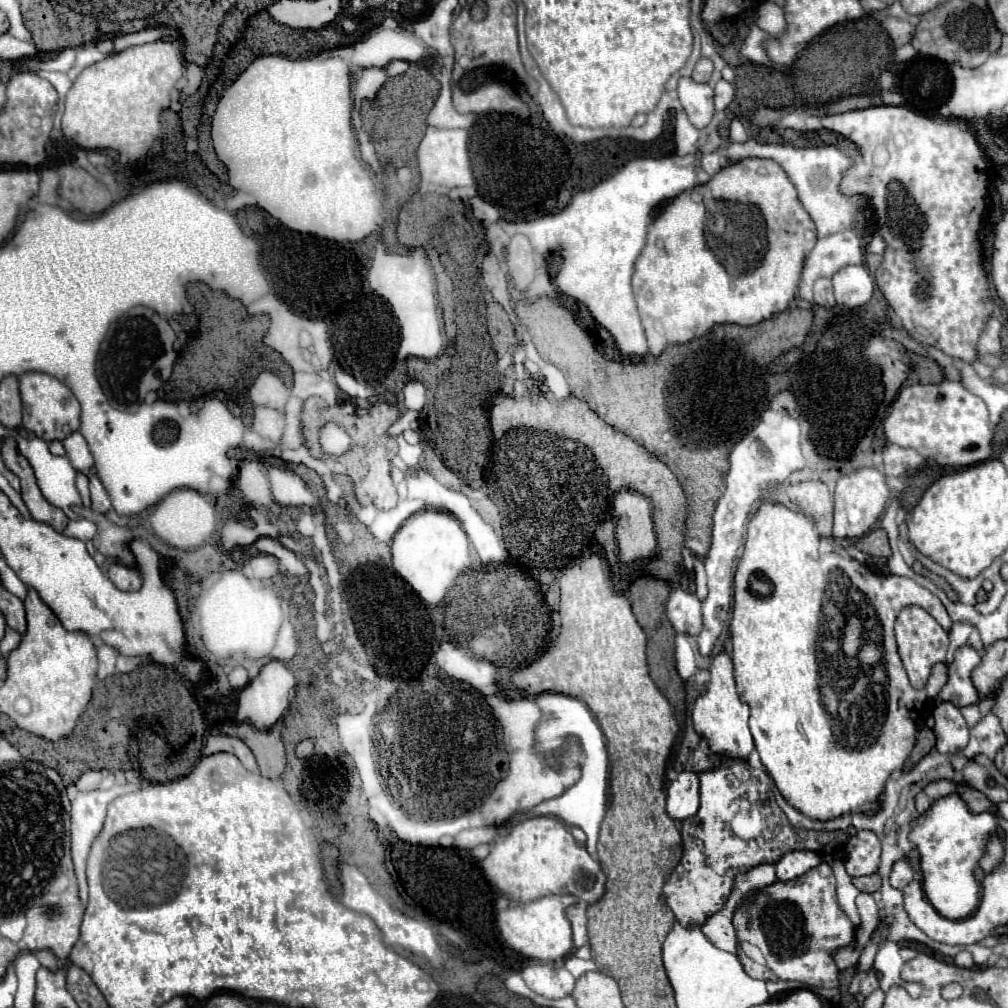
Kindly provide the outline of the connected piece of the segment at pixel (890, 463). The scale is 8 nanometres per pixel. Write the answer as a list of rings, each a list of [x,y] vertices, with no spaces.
[[[890,442],[884,446],[882,456],[884,456],[884,472],[888,476],[902,476],[908,470],[916,470],[918,466],[924,464],[924,458],[916,450],[902,448]]]

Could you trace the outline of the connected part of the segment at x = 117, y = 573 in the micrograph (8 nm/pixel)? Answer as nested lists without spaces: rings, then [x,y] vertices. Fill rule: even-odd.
[[[112,564],[108,568],[108,578],[122,590],[140,588],[140,574],[136,568],[128,568],[122,564]]]

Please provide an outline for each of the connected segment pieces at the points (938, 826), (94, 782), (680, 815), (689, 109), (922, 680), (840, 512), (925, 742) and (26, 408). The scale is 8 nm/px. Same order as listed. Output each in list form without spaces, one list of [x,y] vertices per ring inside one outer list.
[[[946,796],[934,802],[926,814],[914,820],[910,840],[920,852],[924,894],[942,916],[958,920],[976,910],[980,902],[980,884],[974,878],[974,870],[978,868],[978,858],[984,854],[986,840],[996,832],[996,828],[998,824],[992,814],[970,814],[960,796]]]
[[[90,770],[90,772],[86,772],[86,774],[80,776],[80,780],[76,782],[76,788],[82,790],[82,792],[90,792],[90,790],[96,790],[98,788],[100,780],[102,780],[102,774]]]
[[[684,770],[678,774],[674,782],[668,784],[666,810],[674,820],[684,820],[694,816],[700,808],[700,792],[698,792],[698,776],[692,770]]]
[[[680,78],[678,98],[696,128],[704,128],[710,124],[714,116],[714,90],[708,84],[694,82],[692,78]]]
[[[908,606],[900,612],[896,620],[896,640],[898,640],[900,658],[910,676],[910,684],[914,688],[922,688],[926,684],[932,664],[946,662],[949,646],[948,634],[932,616],[928,616],[926,611],[918,606]]]
[[[860,468],[838,480],[834,490],[834,538],[860,538],[872,524],[882,516],[888,500],[890,488],[886,484],[886,474],[880,468]]]
[[[922,728],[922,732],[918,734],[918,740],[916,740],[916,746],[910,754],[910,762],[916,764],[918,760],[922,760],[932,748],[934,748],[936,740],[934,740],[934,732],[930,728]]]
[[[28,372],[18,378],[20,382],[20,396],[22,396],[22,426],[30,432],[34,432],[38,438],[52,442],[52,440],[64,440],[62,426],[68,424],[72,432],[80,428],[80,404],[74,398],[74,394],[54,376],[42,374],[42,372]]]

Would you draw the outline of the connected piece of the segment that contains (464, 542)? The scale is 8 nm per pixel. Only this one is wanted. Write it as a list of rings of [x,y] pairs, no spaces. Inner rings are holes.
[[[420,510],[412,514],[392,540],[392,566],[432,606],[438,606],[454,588],[458,576],[472,568],[470,540],[460,520],[446,510]]]

